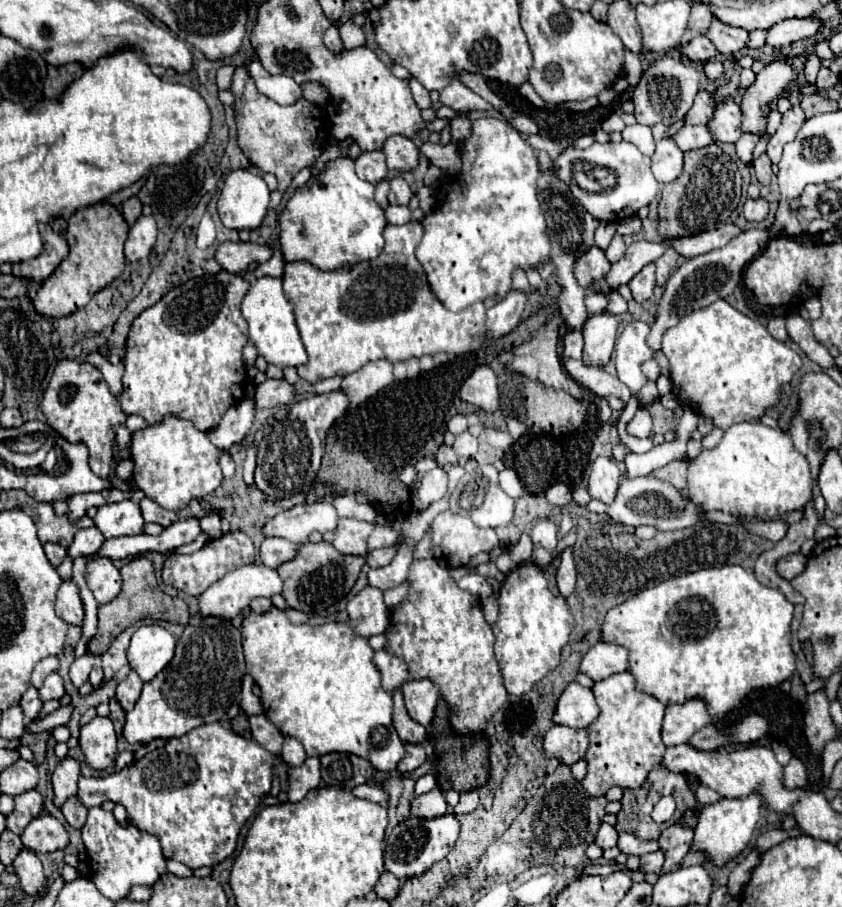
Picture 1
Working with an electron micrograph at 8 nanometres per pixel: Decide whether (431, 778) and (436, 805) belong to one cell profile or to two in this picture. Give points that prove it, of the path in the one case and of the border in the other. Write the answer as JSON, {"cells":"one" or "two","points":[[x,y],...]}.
{"cells":"two","points":[[415,796],[423,795],[424,793],[429,793],[430,791],[433,791],[434,789],[440,787]]}

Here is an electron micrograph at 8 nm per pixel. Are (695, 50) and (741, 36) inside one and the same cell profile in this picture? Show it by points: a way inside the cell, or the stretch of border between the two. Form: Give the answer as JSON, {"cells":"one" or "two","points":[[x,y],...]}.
{"cells":"two","points":[[705,35],[715,45],[718,57]]}

